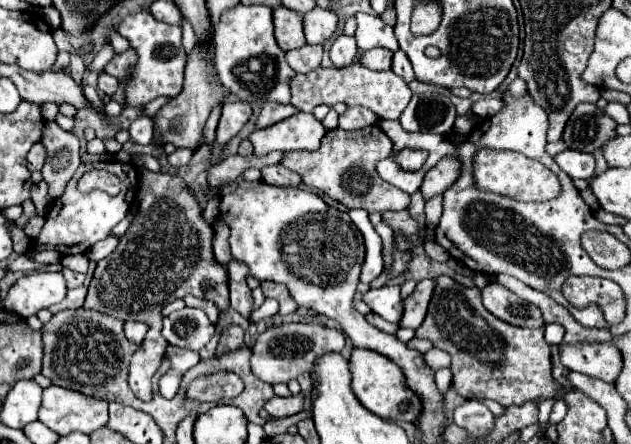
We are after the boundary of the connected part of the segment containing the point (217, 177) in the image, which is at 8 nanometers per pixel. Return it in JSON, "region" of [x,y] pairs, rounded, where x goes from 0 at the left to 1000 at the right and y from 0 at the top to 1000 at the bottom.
{"region":[[[436,340],[418,351],[382,354],[382,349],[366,349],[330,383],[328,405],[338,421],[349,421],[371,408],[382,394],[385,381],[391,376],[420,376],[420,372],[436,372],[445,367],[448,340]]]}

